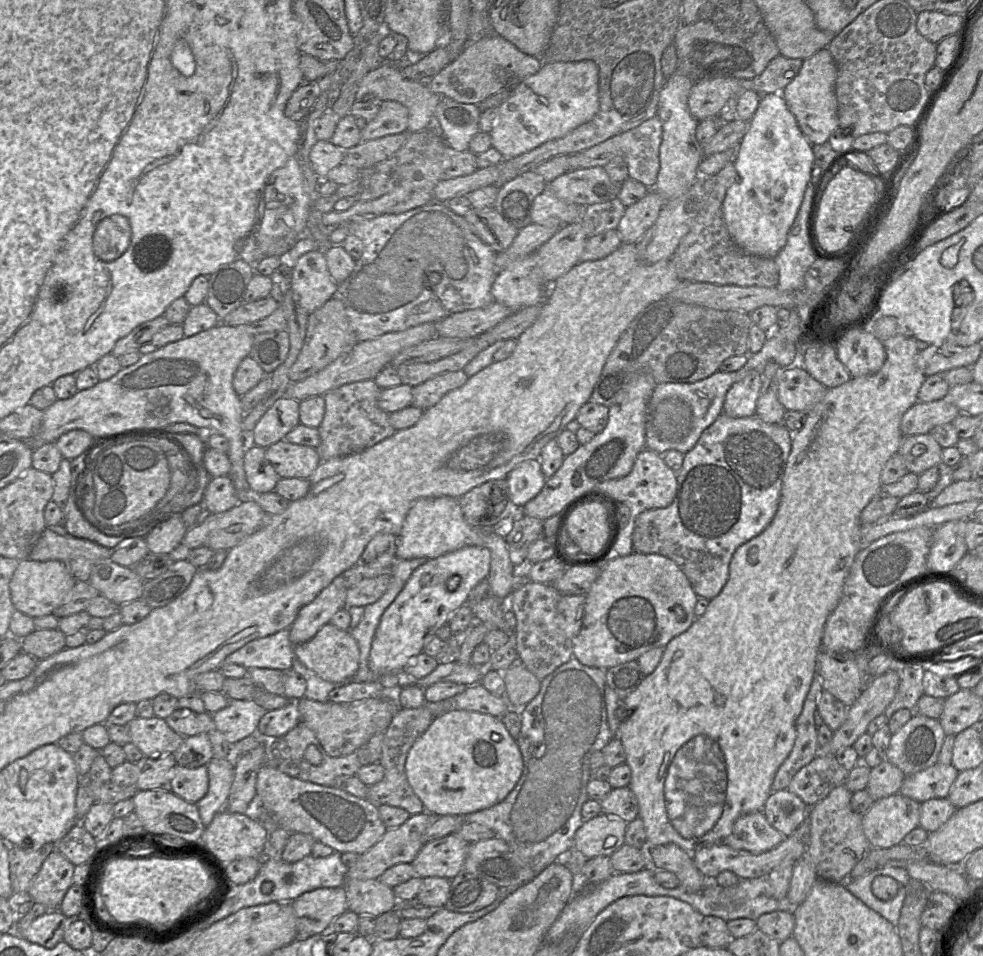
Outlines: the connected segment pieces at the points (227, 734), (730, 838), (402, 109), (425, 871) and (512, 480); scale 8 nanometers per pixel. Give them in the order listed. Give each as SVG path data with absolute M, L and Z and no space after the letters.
M230 699L229 704L212 714L214 727L232 746L257 732L260 719L266 710L252 699Z
M763 811L740 816L722 843L737 850L760 853L777 846L784 836L767 821Z
M382 101L376 117L361 131L361 141L379 139L407 131L408 109L397 101Z
M456 834L424 844L410 863L416 877L453 879L463 870L469 844Z
M539 459L526 460L517 465L506 477L509 496L519 509L542 490L546 482Z

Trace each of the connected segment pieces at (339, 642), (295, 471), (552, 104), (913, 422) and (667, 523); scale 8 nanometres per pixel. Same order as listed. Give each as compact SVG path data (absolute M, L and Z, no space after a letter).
M328 623L322 626L312 639L295 645L294 655L322 679L344 684L350 682L349 680L358 669L360 651L357 642L350 634L350 630L340 630Z
M285 440L267 447L265 455L280 478L309 479L323 460L317 448Z
M592 60L542 63L540 70L516 85L508 99L499 107L493 129L489 132L492 147L506 158L525 154L550 140L562 138L590 121L599 110L599 68Z
M945 399L916 402L902 417L900 429L904 436L928 434L942 424L952 423L961 411Z
M725 413L719 415L719 417L703 431L696 445L689 452L684 454L682 467L677 472L678 489L673 502L666 508L645 510L637 516L632 534L633 552L659 554L670 558L687 576L698 597L703 597L708 600L716 597L728 580L729 564L735 550L740 545L758 536L770 524L777 512L784 470L792 447L792 434L793 433L791 433L784 424L766 423L756 415L743 418L730 417Z

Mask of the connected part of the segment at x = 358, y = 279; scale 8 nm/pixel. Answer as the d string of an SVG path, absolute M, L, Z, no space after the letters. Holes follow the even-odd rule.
M432 201L399 214L354 217L342 225L364 245L353 271L338 283L333 296L344 304L358 341L402 331L425 322L438 322L454 313L482 308L495 301L491 287L498 275L495 266L497 252L473 232L464 216L453 212L446 203ZM434 263L441 264L440 270L431 271Z

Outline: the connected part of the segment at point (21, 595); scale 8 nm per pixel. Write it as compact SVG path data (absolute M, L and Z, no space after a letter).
M20 560L10 581L10 593L14 607L33 618L53 614L63 603L77 583L68 568L68 562L60 560Z

